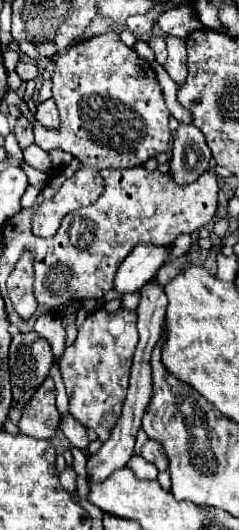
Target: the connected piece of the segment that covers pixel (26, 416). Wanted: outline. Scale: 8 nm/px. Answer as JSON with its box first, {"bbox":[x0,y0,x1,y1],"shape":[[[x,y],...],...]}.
{"bbox":[18,377,60,439],"shape":[[[46,377],[40,389],[22,409],[22,419],[18,421],[18,429],[34,439],[50,439],[60,425],[60,413],[54,401],[56,401],[54,381]]]}

